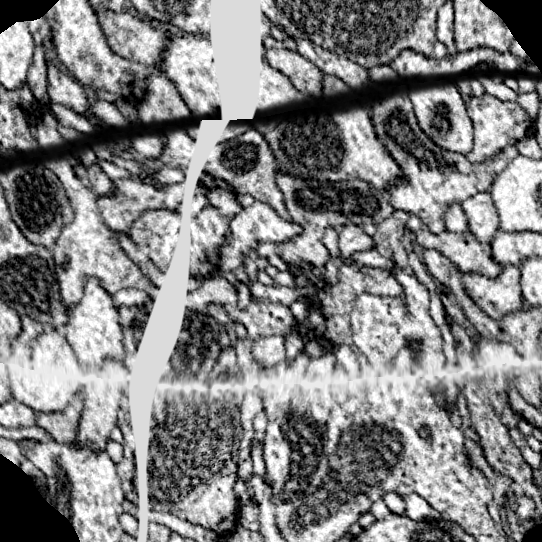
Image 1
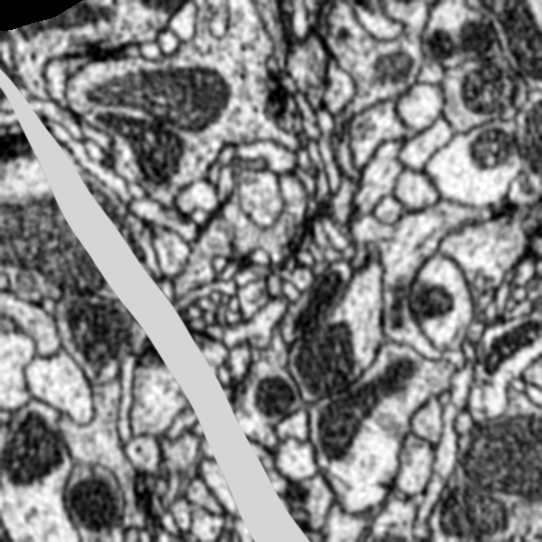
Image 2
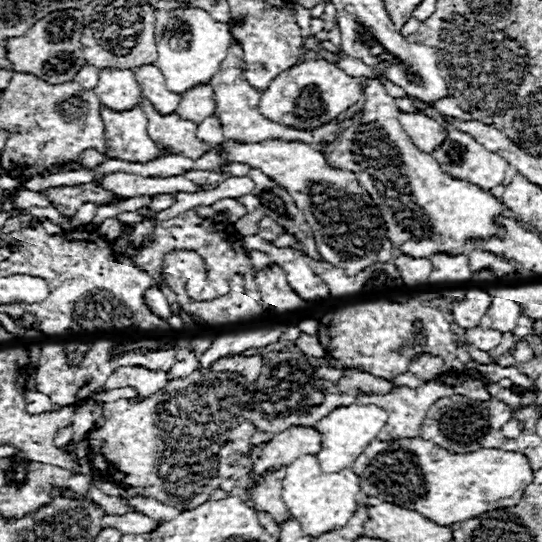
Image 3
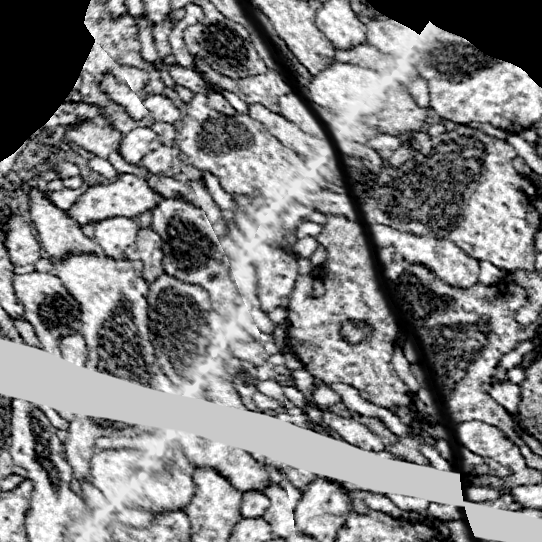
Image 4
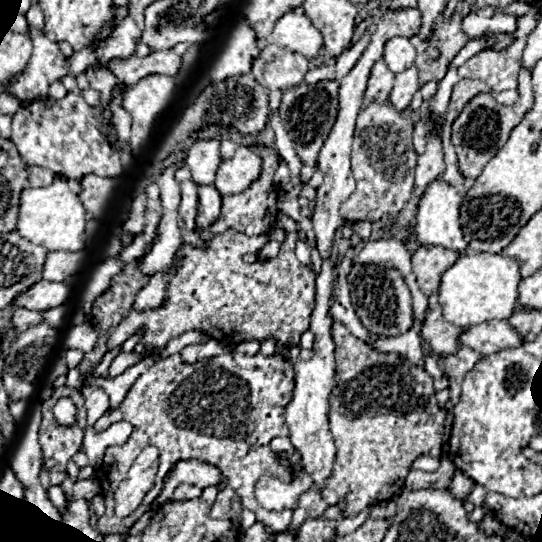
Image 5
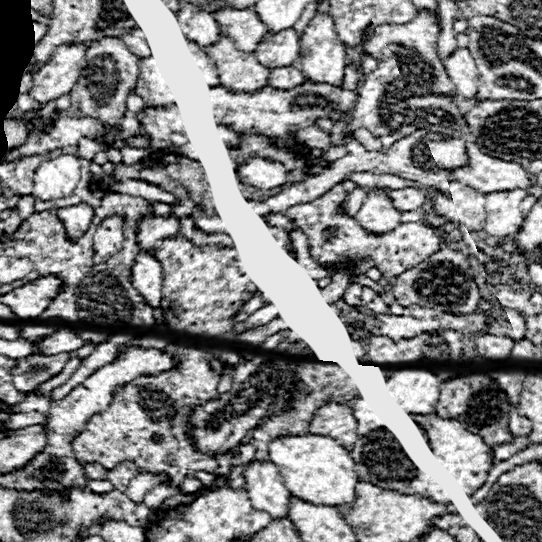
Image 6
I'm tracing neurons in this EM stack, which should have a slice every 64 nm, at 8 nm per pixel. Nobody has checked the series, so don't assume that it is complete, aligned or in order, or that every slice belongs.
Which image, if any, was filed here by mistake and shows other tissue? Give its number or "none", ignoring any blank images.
none

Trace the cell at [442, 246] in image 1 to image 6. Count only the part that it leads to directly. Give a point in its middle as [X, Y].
[238, 70]

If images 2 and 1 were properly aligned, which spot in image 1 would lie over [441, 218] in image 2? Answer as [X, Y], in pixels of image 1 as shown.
[485, 178]

